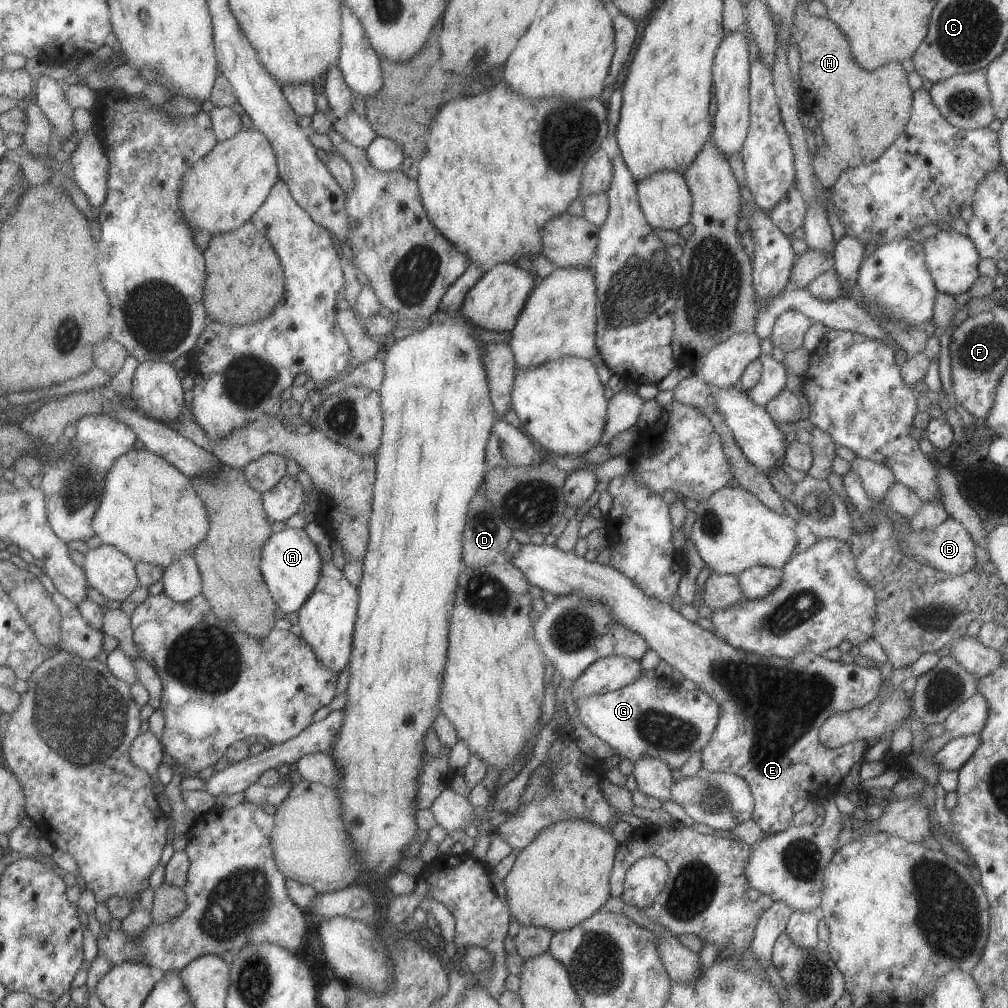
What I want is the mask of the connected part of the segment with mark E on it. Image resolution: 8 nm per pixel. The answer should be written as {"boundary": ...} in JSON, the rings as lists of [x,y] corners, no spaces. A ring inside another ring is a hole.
{"boundary":[[[523,544],[515,556],[511,556],[510,563],[523,572],[530,585],[555,596],[575,594],[579,598],[605,604],[617,624],[641,636],[649,650],[653,650],[671,669],[681,672],[685,679],[694,682],[699,690],[703,690],[711,700],[717,702],[719,720],[707,746],[703,746],[700,752],[700,766],[707,772],[735,774],[745,780],[754,798],[750,819],[765,835],[783,832],[789,826],[794,815],[791,805],[796,799],[832,797],[851,766],[863,760],[867,745],[830,749],[818,745],[818,734],[829,714],[850,711],[877,698],[883,682],[876,666],[864,668],[855,663],[841,664],[810,652],[795,654],[789,659],[743,652],[733,648],[711,631],[701,629],[697,623],[685,619],[670,604],[659,602],[657,598],[647,598],[631,580],[609,565],[585,561],[573,551],[561,552],[554,544]]]}

